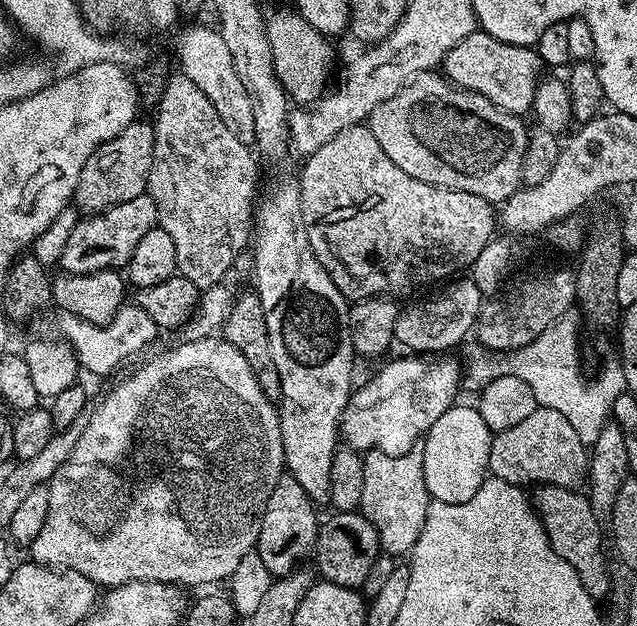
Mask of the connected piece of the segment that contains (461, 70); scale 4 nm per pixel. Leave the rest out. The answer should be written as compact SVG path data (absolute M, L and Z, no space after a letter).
M478 28L471 36L459 40L451 52L447 52L443 73L454 86L487 96L487 100L501 110L525 116L532 111L535 88L543 74L543 63L536 49L503 44L503 40L495 40L495 36Z

